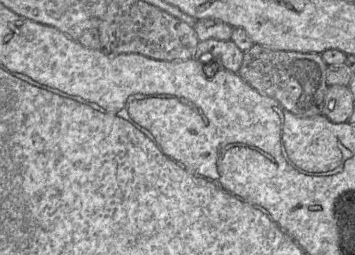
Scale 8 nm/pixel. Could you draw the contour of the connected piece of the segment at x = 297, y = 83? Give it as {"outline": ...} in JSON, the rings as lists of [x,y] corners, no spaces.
{"outline":[[[254,44],[244,52],[237,74],[260,94],[277,100],[291,113],[302,118],[311,118],[323,114],[328,89],[327,68],[328,65],[318,53],[273,50]]]}

